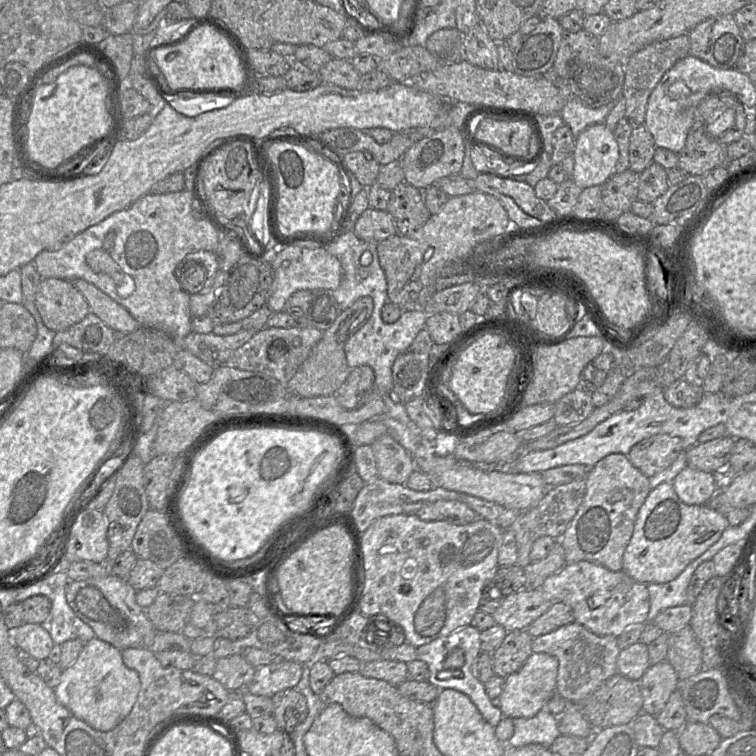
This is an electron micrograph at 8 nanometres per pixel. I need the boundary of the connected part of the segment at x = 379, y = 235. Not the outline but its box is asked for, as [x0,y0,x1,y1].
[352,207,397,244]

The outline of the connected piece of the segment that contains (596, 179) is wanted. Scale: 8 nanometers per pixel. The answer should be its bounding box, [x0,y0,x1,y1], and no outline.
[571,123,619,189]

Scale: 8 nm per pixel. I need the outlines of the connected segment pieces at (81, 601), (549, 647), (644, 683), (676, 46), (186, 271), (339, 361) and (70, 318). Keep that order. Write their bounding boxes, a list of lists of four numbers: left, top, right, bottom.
[[67,575,156,650],[532,622,621,703],[639,659,679,716],[622,34,690,124],[179,250,218,296],[287,297,373,398],[34,278,90,332]]

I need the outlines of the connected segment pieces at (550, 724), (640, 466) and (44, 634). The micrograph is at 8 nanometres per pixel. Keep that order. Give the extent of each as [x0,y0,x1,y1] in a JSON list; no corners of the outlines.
[[507,708,562,748],[627,434,684,478],[12,623,54,660]]

